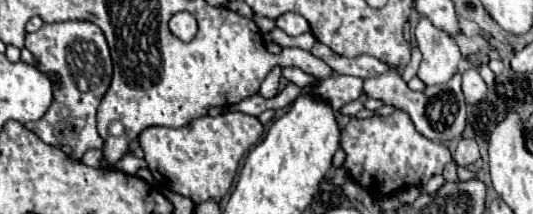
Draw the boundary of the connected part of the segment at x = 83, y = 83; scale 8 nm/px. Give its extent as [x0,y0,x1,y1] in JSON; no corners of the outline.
[26,20,112,160]

